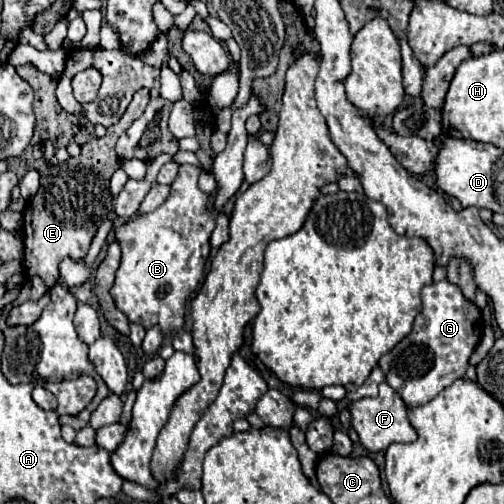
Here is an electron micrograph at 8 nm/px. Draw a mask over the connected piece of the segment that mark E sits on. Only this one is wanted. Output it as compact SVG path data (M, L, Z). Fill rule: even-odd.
M139 89L119 123L111 125L103 137L91 139L83 145L81 157L71 157L63 165L45 165L41 169L41 189L27 205L25 213L25 273L29 277L39 275L47 287L53 287L59 279L59 263L65 257L83 259L91 245L91 239L99 225L107 219L109 203L113 203L109 191L109 177L121 167L121 161L115 153L115 143L119 135L145 111L149 103L149 91ZM29 225L31 225L31 245L29 245Z

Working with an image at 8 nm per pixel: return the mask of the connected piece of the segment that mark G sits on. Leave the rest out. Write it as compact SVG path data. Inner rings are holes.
M447 279L423 287L421 299L423 309L413 323L413 331L379 361L387 383L399 393L407 407L427 403L453 381L463 377L469 365L469 355L477 347L483 331L481 311L461 295L457 285Z

